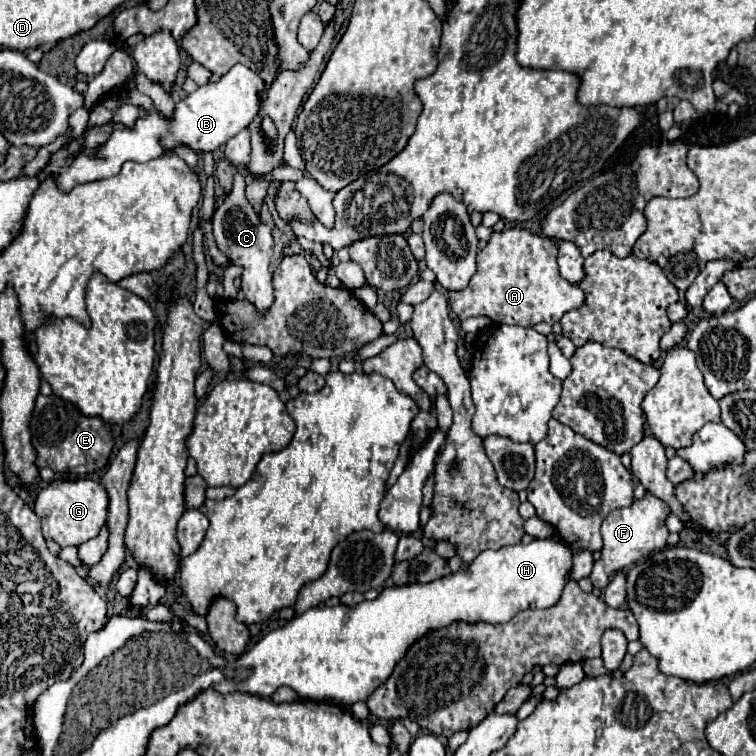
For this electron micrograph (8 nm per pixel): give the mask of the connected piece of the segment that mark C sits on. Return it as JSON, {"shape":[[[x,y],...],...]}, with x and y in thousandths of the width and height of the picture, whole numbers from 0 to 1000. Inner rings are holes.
{"shape":[[[313,228],[308,249],[303,259],[295,262],[295,267],[282,280],[282,312],[287,328],[300,336],[303,349],[319,352],[319,384],[324,386],[324,394],[340,405],[340,410],[351,413],[356,402],[361,402],[361,376],[358,376],[358,360],[356,360],[356,344],[361,336],[361,315],[358,302],[343,288],[337,275],[329,270],[324,259],[324,230]]]}

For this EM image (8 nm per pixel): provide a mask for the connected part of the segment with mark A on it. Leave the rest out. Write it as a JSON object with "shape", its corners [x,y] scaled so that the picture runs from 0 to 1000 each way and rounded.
{"shape":[[[689,302],[652,307],[642,328],[631,336],[631,360],[620,370],[620,378],[610,386],[594,386],[594,405],[607,423],[618,423],[623,418],[644,418],[657,429],[689,431],[708,431],[710,426],[739,426],[747,413],[766,407],[771,399],[774,389],[769,386],[769,381],[750,373],[737,357],[737,323],[724,312],[702,310],[700,304]]]}

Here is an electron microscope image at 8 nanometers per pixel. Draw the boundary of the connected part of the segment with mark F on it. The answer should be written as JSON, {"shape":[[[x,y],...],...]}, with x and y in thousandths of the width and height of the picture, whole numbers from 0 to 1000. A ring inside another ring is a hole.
{"shape":[[[856,651],[848,661],[840,661],[835,669],[806,677],[806,683],[795,693],[795,709],[798,709],[795,738],[787,741],[784,757],[779,762],[784,775],[798,780],[813,757],[819,757],[829,749],[837,749],[845,738],[851,738],[861,730],[877,728],[882,722],[882,709],[885,709],[885,701],[880,698],[880,685],[885,683],[885,677],[888,675],[885,675],[882,664],[864,656],[861,651]]]}

